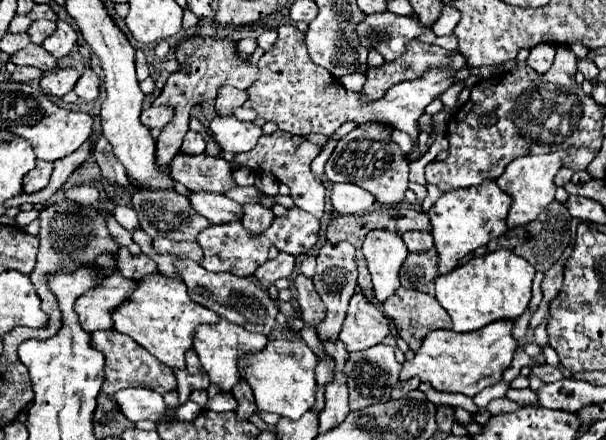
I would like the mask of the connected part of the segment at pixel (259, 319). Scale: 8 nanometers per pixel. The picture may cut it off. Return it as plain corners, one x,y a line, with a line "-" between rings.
136,229
132,239
134,239
134,243
140,247
140,251
144,255
154,259
154,263
158,265
158,271
162,275
168,275
168,277
178,275
178,277
182,277
182,281
188,287
188,295
190,295
192,301
196,301
198,305
202,305
206,309
212,309
214,313
218,313
218,317
224,317
224,319
228,319
232,323
238,323
238,325
246,327
252,333
270,335
270,331
274,327
274,319
278,315
278,307
268,297
268,293
264,289
260,289
254,281
250,281
248,277
236,277
232,273
208,273
198,263
192,263
190,259
176,259
176,255
158,255
152,249
152,239
142,229

